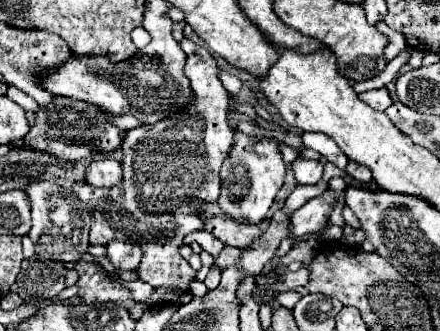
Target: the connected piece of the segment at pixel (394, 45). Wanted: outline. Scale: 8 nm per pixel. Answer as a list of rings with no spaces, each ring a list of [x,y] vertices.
[[[378,23],[376,27],[378,27],[380,33],[384,33],[384,35],[388,37],[388,45],[386,45],[386,49],[384,49],[384,59],[386,59],[386,61],[392,61],[396,55],[400,55],[400,53],[408,47],[408,45],[406,45],[406,39],[402,37],[402,33],[390,29],[390,27],[384,25],[384,23]]]

